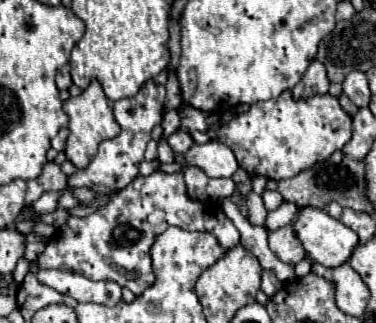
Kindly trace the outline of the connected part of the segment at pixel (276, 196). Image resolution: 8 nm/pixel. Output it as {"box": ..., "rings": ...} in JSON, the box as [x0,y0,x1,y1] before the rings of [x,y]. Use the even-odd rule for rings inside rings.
{"box":[262,190,284,210],"rings":[[[266,190],[264,194],[262,194],[262,200],[264,200],[264,206],[266,206],[266,210],[276,210],[282,202],[284,202],[284,198],[282,198],[282,194],[278,192],[278,190]]]}

